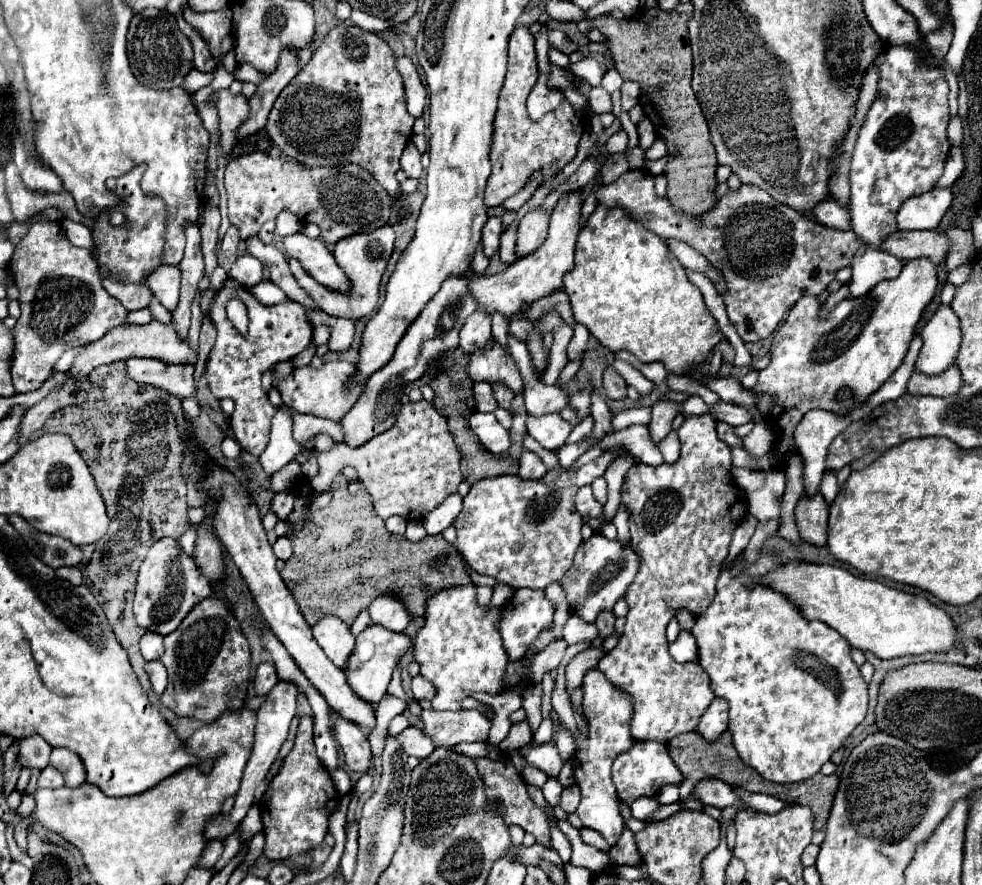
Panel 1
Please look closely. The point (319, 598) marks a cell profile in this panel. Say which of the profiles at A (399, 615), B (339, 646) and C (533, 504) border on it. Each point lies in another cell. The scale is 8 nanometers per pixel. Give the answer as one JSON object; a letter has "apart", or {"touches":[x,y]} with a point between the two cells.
{"A":{"touches":[398,596]},"B":{"touches":[333,615]},"C":{"touches":[459,551]}}

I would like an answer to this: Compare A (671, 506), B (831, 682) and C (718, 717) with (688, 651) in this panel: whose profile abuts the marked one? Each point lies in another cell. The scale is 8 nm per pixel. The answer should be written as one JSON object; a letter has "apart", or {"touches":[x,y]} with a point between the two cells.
{"A":{"touches":[676,659]},"B":{"touches":[696,644]},"C":"apart"}

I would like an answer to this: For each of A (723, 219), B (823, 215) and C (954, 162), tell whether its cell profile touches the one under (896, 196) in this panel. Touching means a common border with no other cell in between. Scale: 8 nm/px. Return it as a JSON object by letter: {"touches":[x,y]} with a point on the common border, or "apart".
{"A":{"touches":[858,245]},"B":{"touches":[850,218]},"C":{"touches":[943,166]}}

